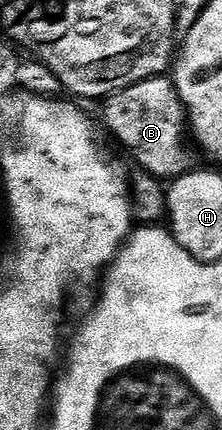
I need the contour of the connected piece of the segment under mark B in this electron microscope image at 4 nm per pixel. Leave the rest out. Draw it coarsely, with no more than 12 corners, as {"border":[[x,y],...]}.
{"border":[[154,75],[102,100],[103,123],[146,174],[196,170],[187,110]]}

